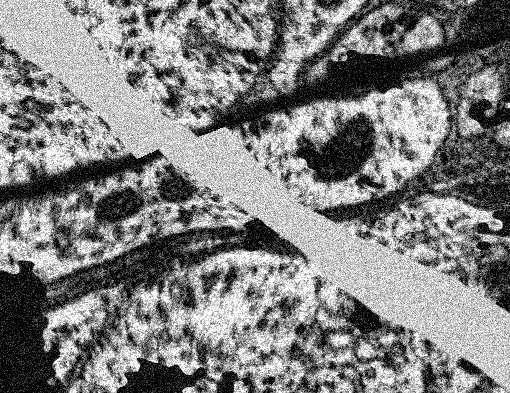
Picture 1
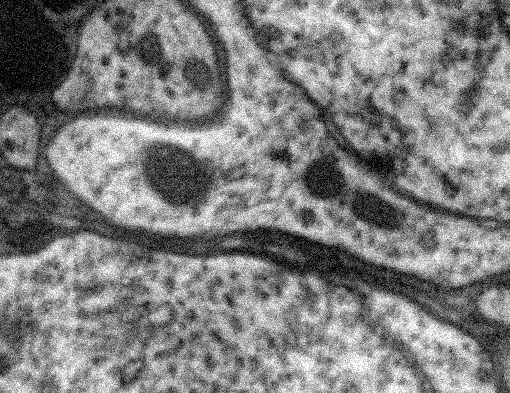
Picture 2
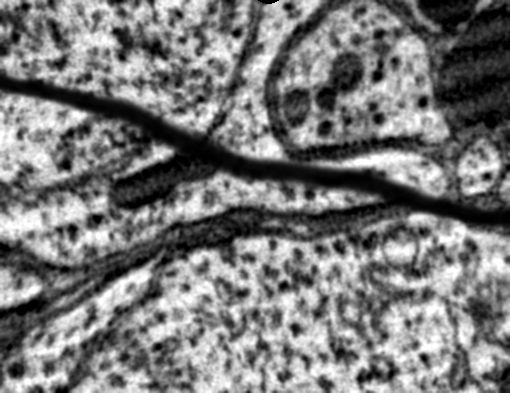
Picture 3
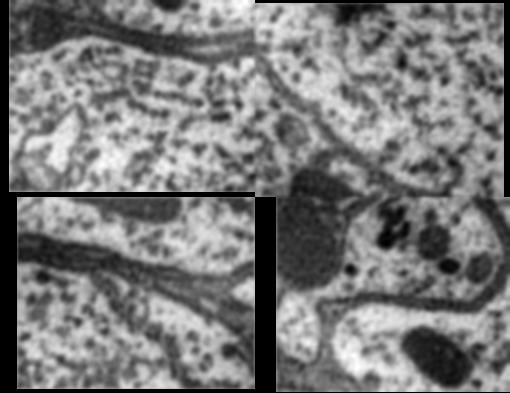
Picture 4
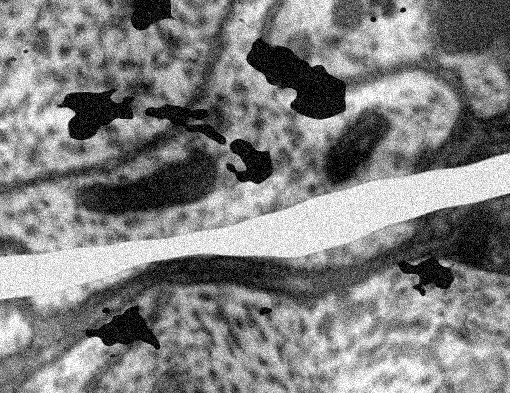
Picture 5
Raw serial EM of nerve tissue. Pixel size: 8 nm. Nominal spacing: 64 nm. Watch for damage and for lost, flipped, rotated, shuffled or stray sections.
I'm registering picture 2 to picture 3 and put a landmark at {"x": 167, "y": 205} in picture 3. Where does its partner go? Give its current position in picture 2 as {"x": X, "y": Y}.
{"x": 352, "y": 226}

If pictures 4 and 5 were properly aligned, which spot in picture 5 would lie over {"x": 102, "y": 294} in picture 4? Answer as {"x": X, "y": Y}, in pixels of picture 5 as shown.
{"x": 164, "y": 306}

